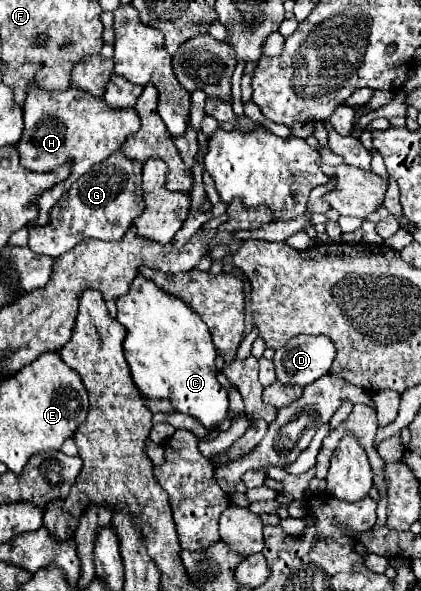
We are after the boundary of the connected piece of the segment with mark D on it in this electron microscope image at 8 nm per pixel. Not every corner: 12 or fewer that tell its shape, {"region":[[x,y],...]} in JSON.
{"region":[[295,336],[273,356],[277,380],[307,386],[325,376],[335,346]]}

